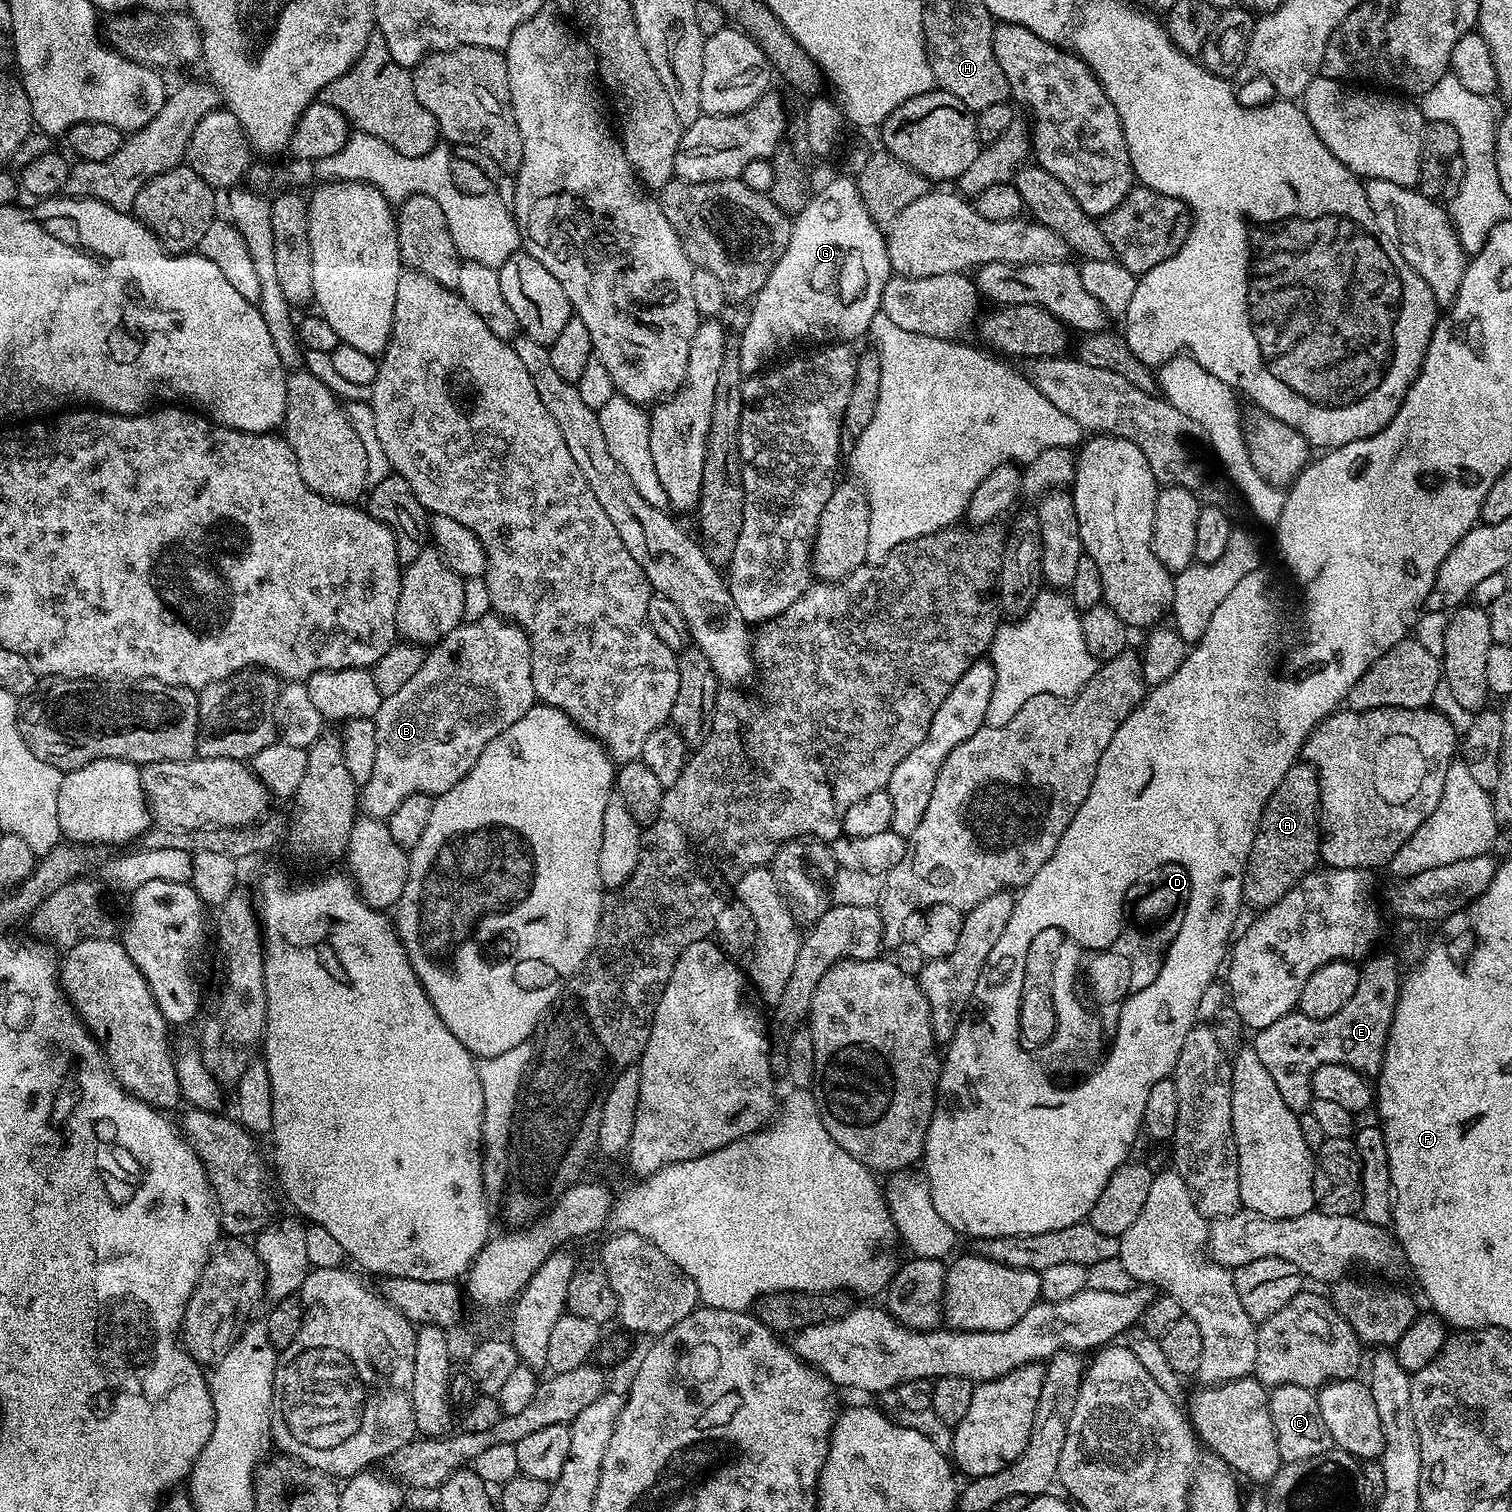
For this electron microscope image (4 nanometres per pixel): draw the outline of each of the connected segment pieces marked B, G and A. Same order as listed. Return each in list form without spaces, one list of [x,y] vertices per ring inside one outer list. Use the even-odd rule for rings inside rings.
[[[487,615],[480,616],[477,620],[465,619],[454,630],[450,630],[450,634],[446,634],[446,638],[442,638],[440,643],[425,655],[422,670],[418,670],[418,674],[414,674],[414,678],[410,678],[410,682],[406,682],[406,686],[402,686],[402,690],[398,690],[398,694],[390,694],[381,699],[380,709],[374,717],[376,733],[378,734],[374,770],[370,773],[370,782],[366,782],[362,786],[362,808],[367,815],[387,818],[390,814],[394,814],[394,809],[405,798],[410,798],[410,794],[426,794],[435,798],[446,790],[450,790],[471,770],[474,762],[478,762],[482,750],[486,750],[489,742],[498,738],[498,734],[502,734],[502,730],[514,726],[514,722],[518,722],[518,718],[522,718],[522,714],[526,714],[526,710],[530,710],[533,704],[537,703],[536,691],[534,690],[534,670],[532,669],[532,647],[528,641],[528,635],[517,624],[505,620],[503,616]]]
[[[843,174],[837,180],[832,180],[824,189],[817,191],[813,195],[812,201],[806,206],[806,210],[795,213],[792,222],[792,233],[790,234],[790,246],[786,246],[786,254],[782,254],[782,258],[778,258],[778,266],[774,266],[774,270],[770,270],[770,278],[766,278],[766,286],[762,286],[762,290],[751,301],[750,307],[752,317],[750,322],[746,322],[746,326],[739,333],[740,341],[738,347],[740,350],[740,370],[745,374],[755,374],[765,367],[764,360],[775,361],[779,352],[784,352],[787,348],[792,348],[796,344],[796,340],[813,340],[811,343],[816,346],[823,346],[833,342],[856,342],[860,335],[867,333],[872,326],[872,320],[880,312],[880,303],[882,302],[882,290],[886,290],[886,282],[892,279],[894,273],[890,266],[890,258],[888,257],[888,242],[885,233],[874,222],[874,218],[870,218],[870,214],[866,210],[866,206],[860,197],[860,185],[851,175]]]
[[[1297,762],[1282,774],[1282,782],[1270,794],[1266,806],[1256,824],[1256,833],[1252,849],[1248,855],[1248,864],[1244,868],[1243,905],[1261,912],[1269,908],[1278,899],[1284,897],[1306,873],[1313,871],[1321,863],[1320,858],[1320,776],[1307,762]]]

